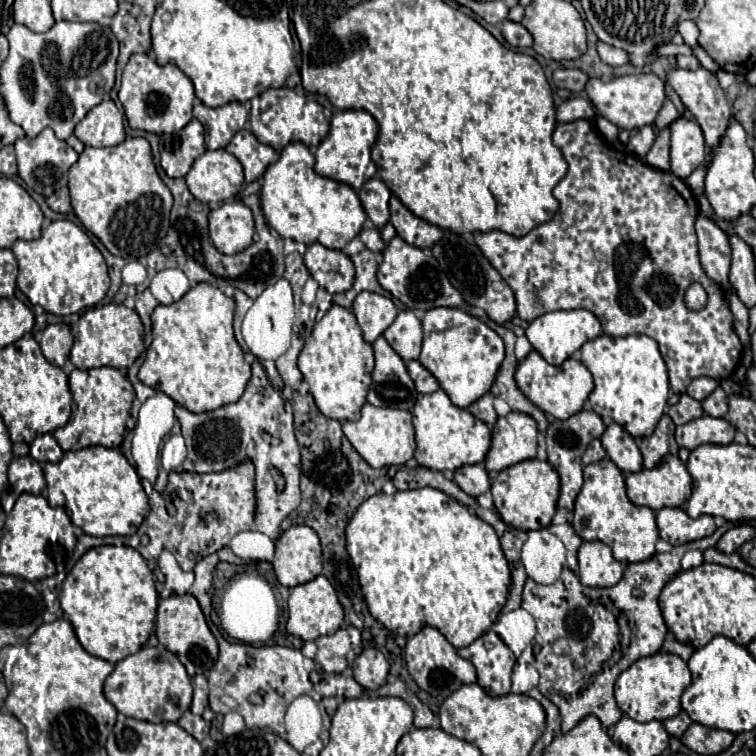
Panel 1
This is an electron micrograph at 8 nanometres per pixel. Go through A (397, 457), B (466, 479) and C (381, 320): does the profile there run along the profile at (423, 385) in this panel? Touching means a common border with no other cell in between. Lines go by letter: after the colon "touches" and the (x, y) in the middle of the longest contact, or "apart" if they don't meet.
A: apart
B: apart
C: apart

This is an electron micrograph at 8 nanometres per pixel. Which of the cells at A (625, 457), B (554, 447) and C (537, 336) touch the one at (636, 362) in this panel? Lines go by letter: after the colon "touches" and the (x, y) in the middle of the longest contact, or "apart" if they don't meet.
A: touches (625, 429)
B: touches (597, 414)
C: touches (588, 341)

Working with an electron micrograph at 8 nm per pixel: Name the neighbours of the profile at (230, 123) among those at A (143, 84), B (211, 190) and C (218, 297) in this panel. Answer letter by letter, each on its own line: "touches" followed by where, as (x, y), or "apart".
A: touches (192, 108)
B: touches (216, 149)
C: apart

